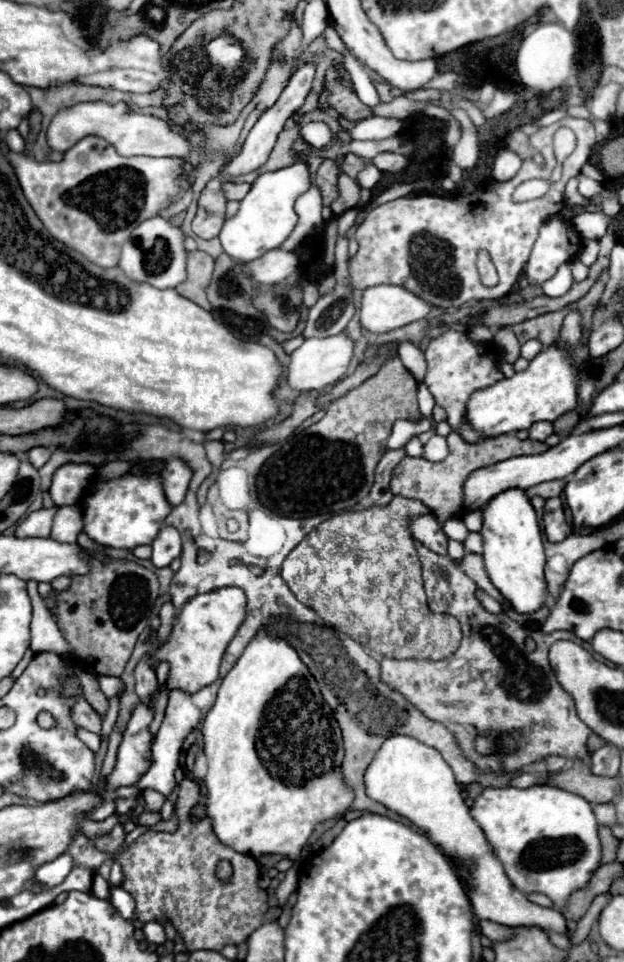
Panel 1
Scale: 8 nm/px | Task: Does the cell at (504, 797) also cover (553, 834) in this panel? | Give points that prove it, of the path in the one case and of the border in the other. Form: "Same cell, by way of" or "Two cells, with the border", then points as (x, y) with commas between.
Same cell, by way of (550, 830)

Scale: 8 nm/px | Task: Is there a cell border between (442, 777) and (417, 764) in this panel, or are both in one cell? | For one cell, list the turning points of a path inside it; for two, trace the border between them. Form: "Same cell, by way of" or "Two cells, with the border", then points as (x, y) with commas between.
Same cell, by way of (429, 772)

